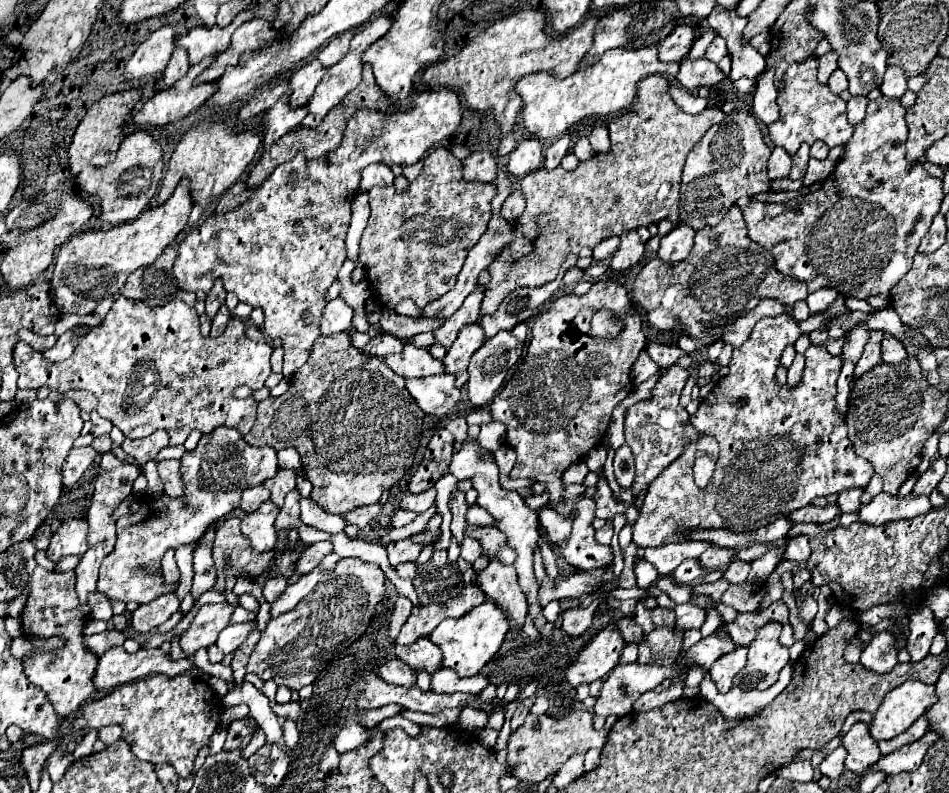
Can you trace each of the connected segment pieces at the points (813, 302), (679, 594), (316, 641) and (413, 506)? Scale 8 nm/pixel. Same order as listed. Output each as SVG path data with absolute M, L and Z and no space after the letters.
M821 288L821 290L813 292L813 294L809 294L807 304L809 304L811 314L817 314L817 312L827 310L837 296L839 296L839 292L835 288Z
M669 576L667 582L655 582L655 586L659 590L663 590L665 594L669 594L669 598L675 602L675 604L687 604L695 598L695 592L693 592L693 586L679 586L673 582L673 578Z
M359 558L339 560L337 568L333 572L325 572L325 580L321 580L321 584L313 590L313 606L311 600L305 598L295 610L267 624L255 652L249 658L247 672L253 672L263 680L275 680L289 690L313 684L337 650L349 648L367 632L377 606L383 600L385 572L379 566L367 564Z
M435 488L423 492L423 494L407 494L405 498L401 498L399 506L401 506L403 510L411 510L411 512L421 514L421 512L425 512L427 508L431 508L431 504L435 502L435 494L437 494Z

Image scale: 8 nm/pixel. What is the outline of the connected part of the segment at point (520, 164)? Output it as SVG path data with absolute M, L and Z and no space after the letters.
M529 138L529 140L523 140L509 154L507 170L513 176L527 176L527 172L537 170L541 166L541 162L543 162L543 146L539 140Z

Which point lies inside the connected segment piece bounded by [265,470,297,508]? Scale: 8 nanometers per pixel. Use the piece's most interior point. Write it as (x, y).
(284, 482)

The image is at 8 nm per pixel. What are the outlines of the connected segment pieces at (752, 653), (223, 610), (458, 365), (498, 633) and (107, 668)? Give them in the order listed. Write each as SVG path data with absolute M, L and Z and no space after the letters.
M769 622L757 630L755 640L749 644L749 660L745 668L733 678L733 686L741 690L767 690L775 684L779 670L789 662L789 648L781 646L781 624Z
M205 604L199 608L193 624L187 632L181 634L181 648L187 656L191 656L199 648L209 648L217 642L219 632L229 626L231 614L235 606L233 604Z
M479 324L473 326L465 326L461 328L457 340L453 342L453 346L447 350L447 356L443 358L445 364L445 372L455 376L455 386L461 390L467 382L467 364L471 360L471 356L481 348L481 344L485 342L483 330Z
M483 602L481 606L473 608L473 612L469 612L467 616L463 616L459 620L453 620L453 618L443 620L431 632L429 640L441 648L445 668L455 670L461 678L469 678L469 676L479 674L483 670L483 666L493 660L493 656L499 652L507 632L509 632L509 620L507 620L505 612L495 602Z
M115 646L99 658L93 682L99 692L109 692L125 682L145 678L147 674L165 674L175 678L177 674L183 674L193 666L193 660L173 660L169 654L163 654L161 648L129 654L123 646Z

